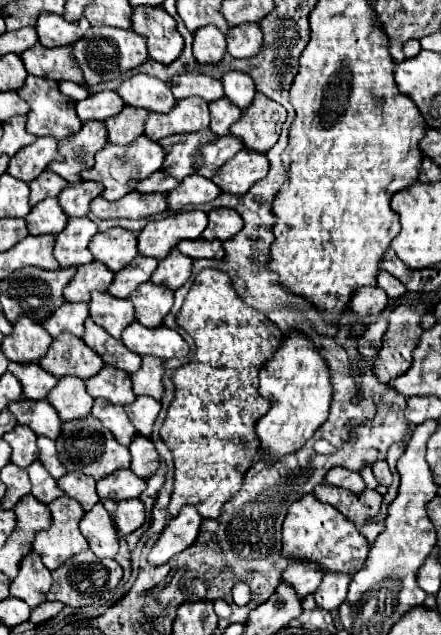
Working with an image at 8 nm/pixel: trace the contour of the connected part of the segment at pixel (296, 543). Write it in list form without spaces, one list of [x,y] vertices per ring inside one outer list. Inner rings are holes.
[[[306,494],[288,508],[282,526],[282,552],[292,560],[316,562],[326,574],[342,572],[352,576],[364,566],[364,560],[368,556],[368,540],[350,520],[336,512],[336,508],[322,504],[312,494]]]

